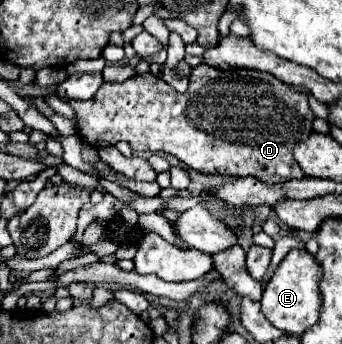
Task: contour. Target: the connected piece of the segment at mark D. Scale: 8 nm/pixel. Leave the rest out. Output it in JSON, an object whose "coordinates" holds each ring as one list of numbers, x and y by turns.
{"coordinates":[[200,64,192,70,192,76,190,76,190,84,188,84,188,90,184,94,178,94,174,92,172,86,168,86,164,80,152,76,150,72,146,74,136,74,132,78,128,78,126,82,120,82,120,84,102,84,100,90,96,92,96,96,92,96,90,100,66,100,74,114,76,114,76,134,82,142,90,144,92,148,106,148,106,146,114,146,118,142,128,142,130,148,134,152,144,152,144,150,150,150,150,152,168,152,172,156,176,156,178,160,182,160,184,164,188,164,190,168,202,172,202,174,222,174,222,176,236,176,236,178,244,178,244,176,252,176,260,182,266,182,266,184,280,184,280,182,286,182,286,180,292,180,292,178,304,178,304,172,300,172,300,166,296,164,294,156,292,156,292,148,300,142,300,140,306,140,314,128,312,128,312,122,314,122,314,112,310,110,308,106,308,96,306,94,300,94,296,90,292,90,288,84,280,82,276,76,272,74,266,74,266,72,260,72,260,70,218,70,218,68,212,68,208,64]]}

